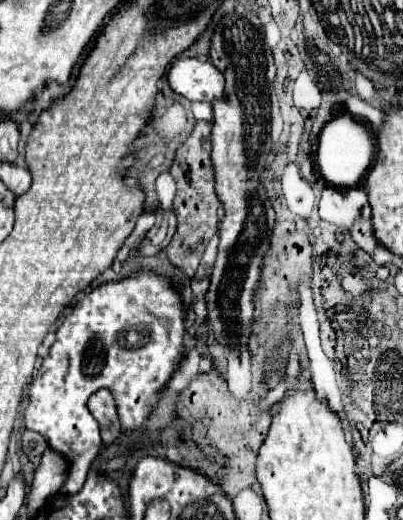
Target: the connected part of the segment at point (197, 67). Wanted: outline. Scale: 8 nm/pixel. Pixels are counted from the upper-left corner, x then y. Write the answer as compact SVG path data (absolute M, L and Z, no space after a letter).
M178 59L168 73L168 83L188 101L214 103L224 97L224 75L208 59Z

